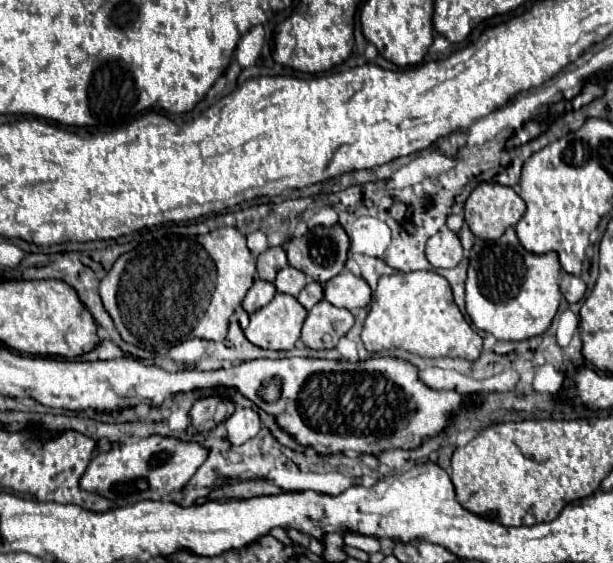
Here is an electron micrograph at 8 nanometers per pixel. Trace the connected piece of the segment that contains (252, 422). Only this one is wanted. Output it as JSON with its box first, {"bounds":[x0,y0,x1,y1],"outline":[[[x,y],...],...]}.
{"bounds":[227,407,261,445],"outline":[[[239,407],[227,421],[227,437],[233,445],[241,445],[255,437],[261,429],[261,419],[259,413],[251,407]]]}

